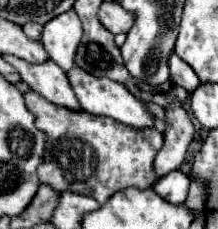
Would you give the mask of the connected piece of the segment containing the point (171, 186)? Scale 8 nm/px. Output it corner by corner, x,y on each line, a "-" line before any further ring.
174,170
170,172
170,176
162,176
156,180
154,184
154,190
158,196
162,196
164,200
172,202
172,204
180,204
186,200
186,194
188,194
188,176
180,170

